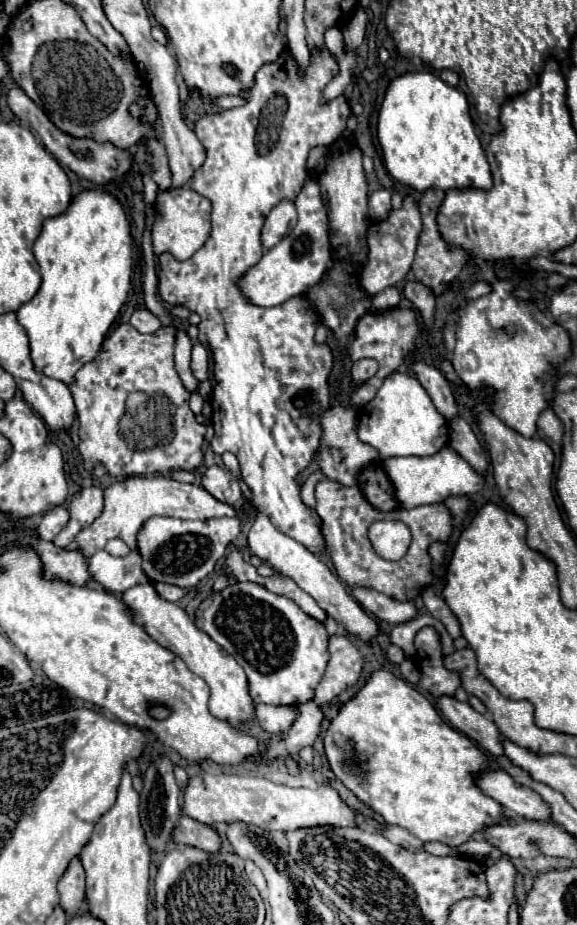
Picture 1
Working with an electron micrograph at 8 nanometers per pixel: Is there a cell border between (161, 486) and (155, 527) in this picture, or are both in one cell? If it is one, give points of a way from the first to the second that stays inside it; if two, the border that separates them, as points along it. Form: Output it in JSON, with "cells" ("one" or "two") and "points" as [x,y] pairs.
{"cells":"two","points":[[138,551],[139,531],[143,528],[145,521],[151,517],[169,516],[199,521],[208,521],[221,517],[237,517]]}

